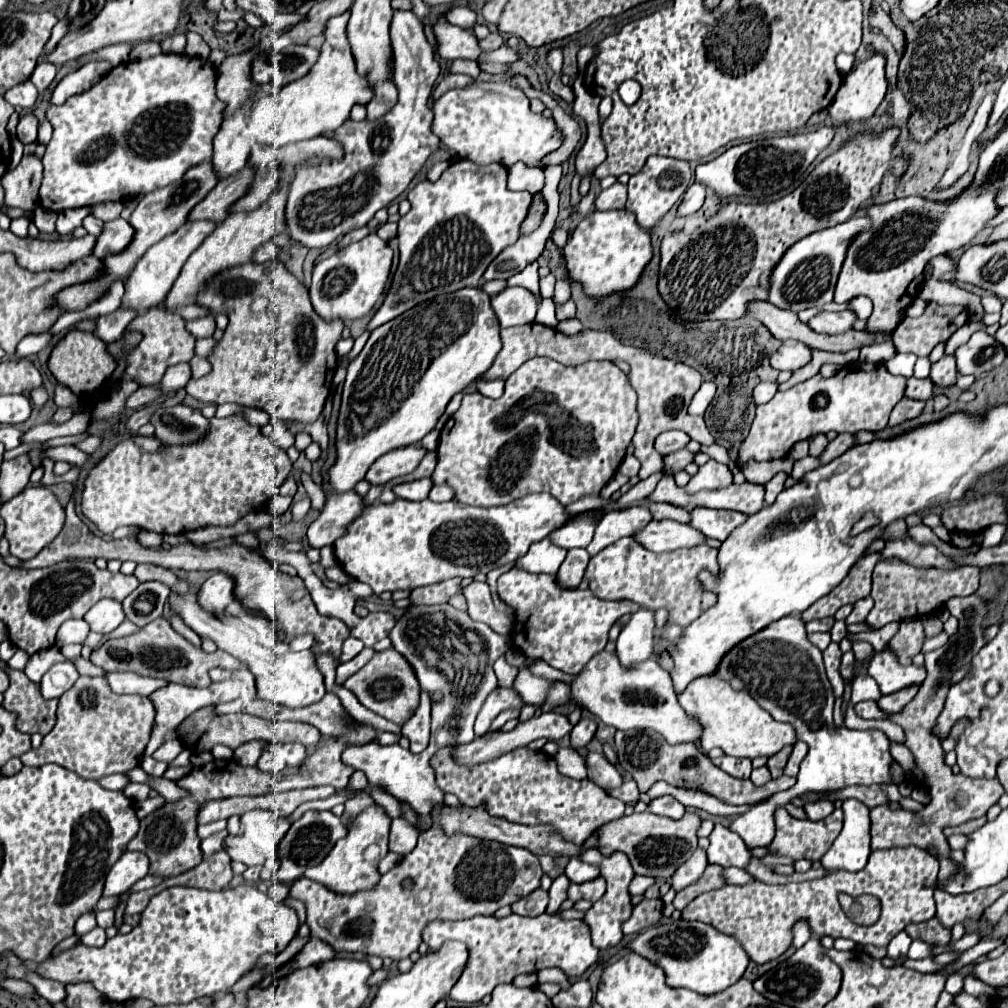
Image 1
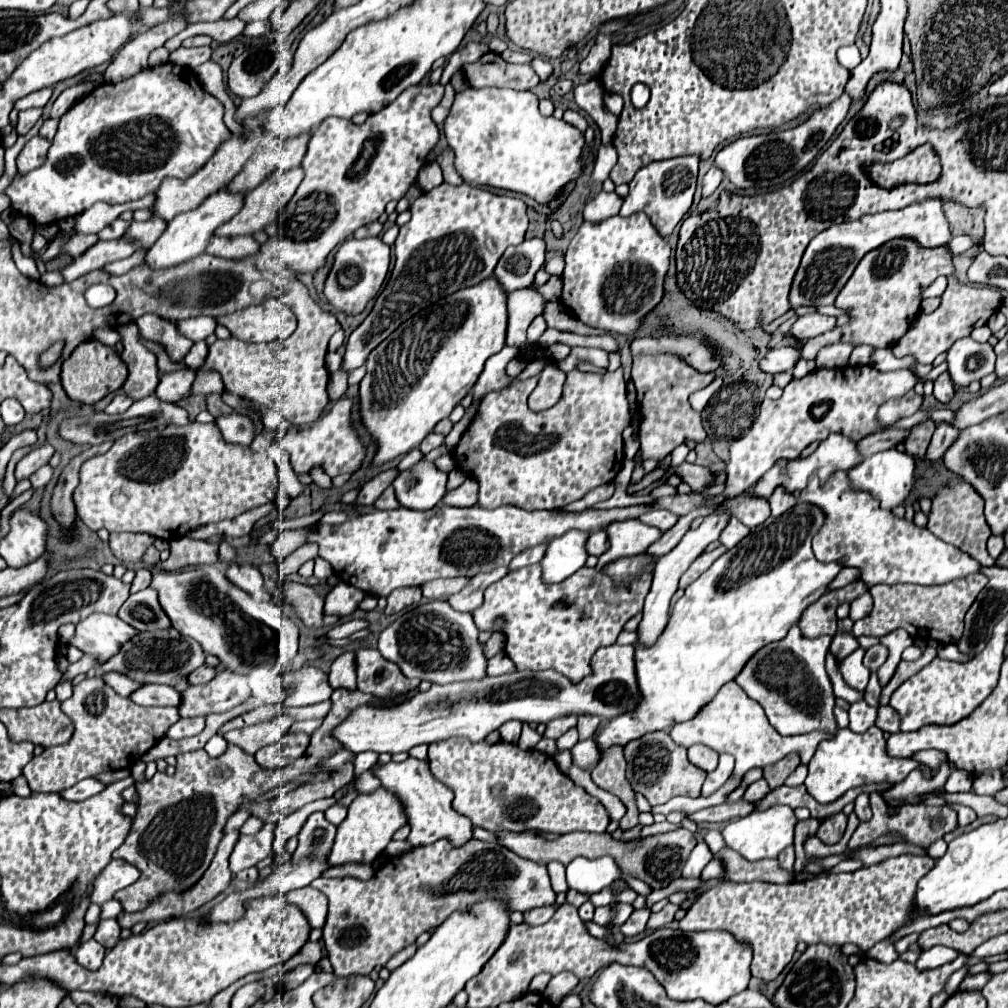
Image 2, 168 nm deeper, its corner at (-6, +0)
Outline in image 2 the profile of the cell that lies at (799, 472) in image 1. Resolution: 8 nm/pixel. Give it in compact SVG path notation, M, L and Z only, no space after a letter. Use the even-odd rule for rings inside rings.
M844 470L830 474L830 482L824 484L820 484L818 478L810 478L810 486L800 492L800 500L820 506L826 514L822 530L812 540L816 558L822 562L842 560L844 566L858 566L862 570L862 580L868 586L900 582L926 586L946 584L982 570L982 564L976 558L970 558L970 554L946 544L930 530L918 528L904 518L896 518L890 510L882 510L878 500L868 492L852 490Z

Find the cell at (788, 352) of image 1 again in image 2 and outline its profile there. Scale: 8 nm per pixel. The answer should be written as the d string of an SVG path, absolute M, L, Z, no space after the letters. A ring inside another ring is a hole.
M776 346L760 360L760 368L770 374L788 372L794 370L798 360L800 360L800 350L796 346L780 346L780 348Z

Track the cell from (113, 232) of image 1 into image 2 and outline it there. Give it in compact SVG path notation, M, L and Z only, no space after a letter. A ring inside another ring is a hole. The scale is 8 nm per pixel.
M150 218L146 222L132 220L124 236L130 238L132 242L138 242L138 248L148 250L160 238L162 230L166 230L166 222L160 218Z

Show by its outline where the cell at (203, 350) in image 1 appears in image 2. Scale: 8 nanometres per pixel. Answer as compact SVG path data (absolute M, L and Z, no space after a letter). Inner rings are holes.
M144 314L142 318L136 320L142 336L146 340L152 340L152 342L158 342L166 348L168 356L172 362L180 362L184 358L184 354L192 348L192 340L184 338L178 328L162 318L158 318L156 314Z

